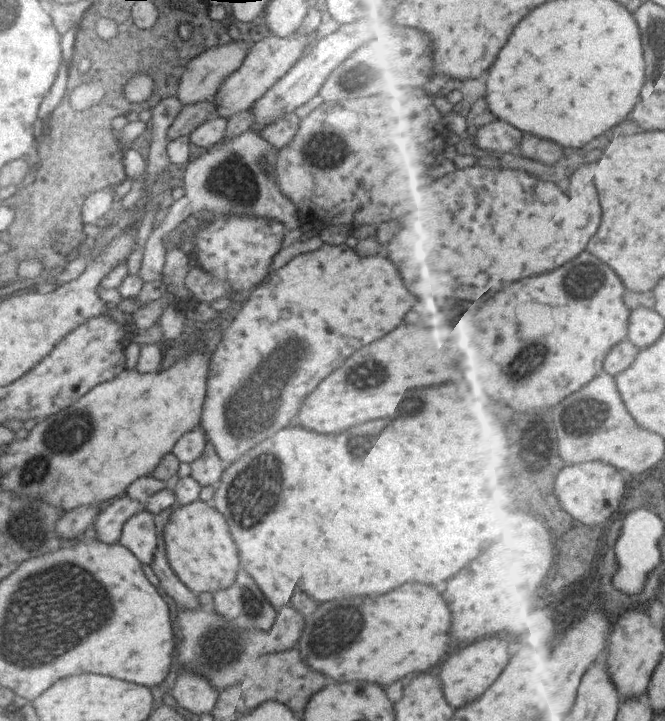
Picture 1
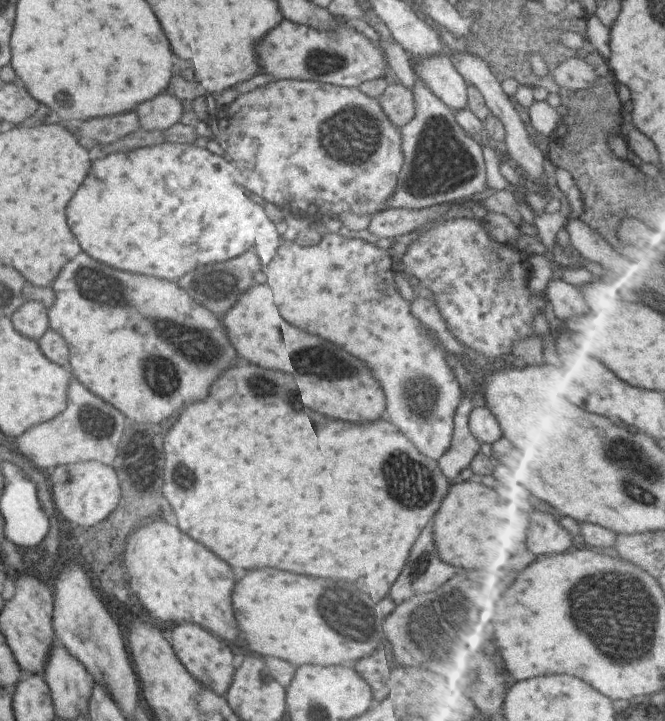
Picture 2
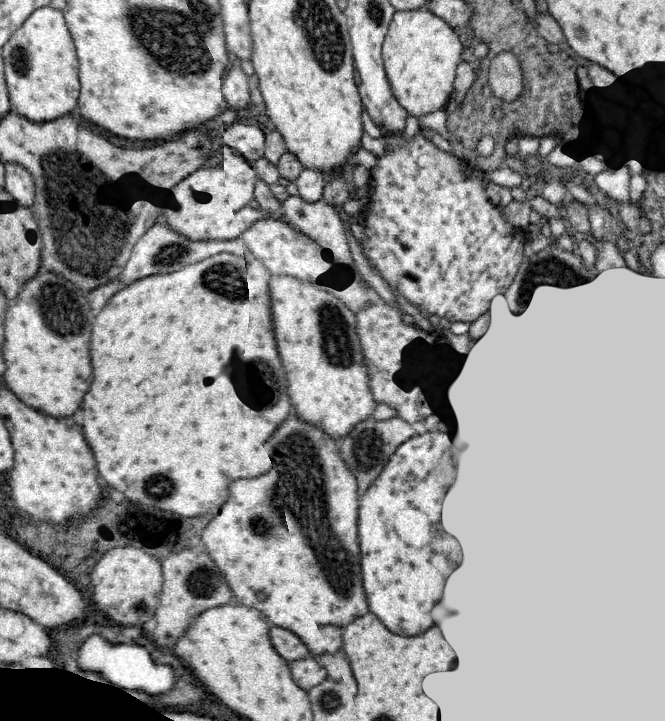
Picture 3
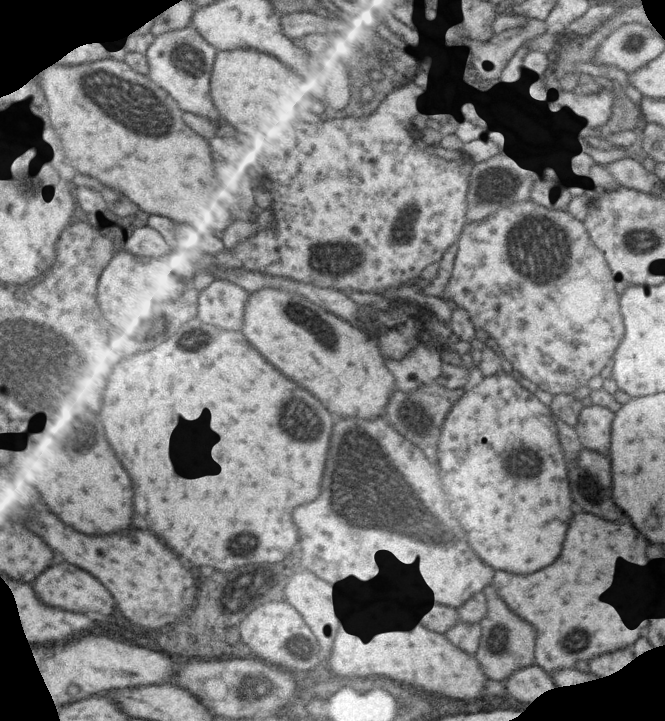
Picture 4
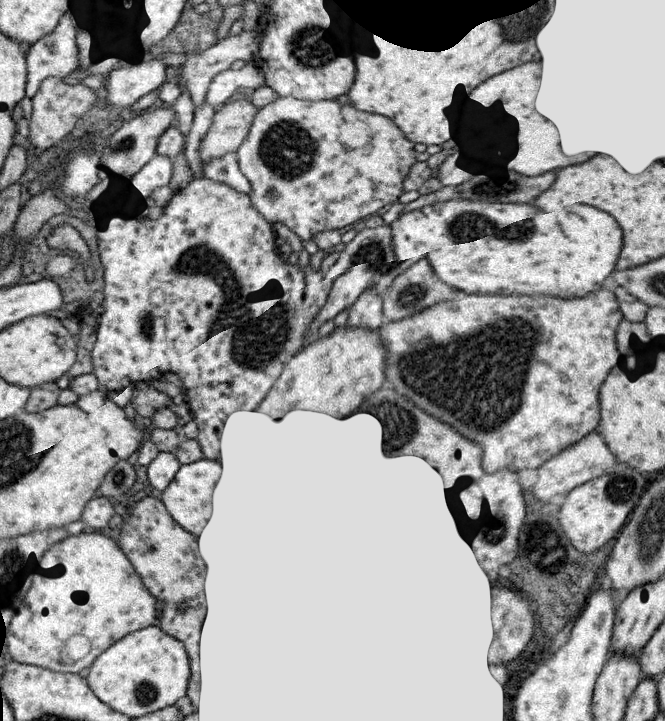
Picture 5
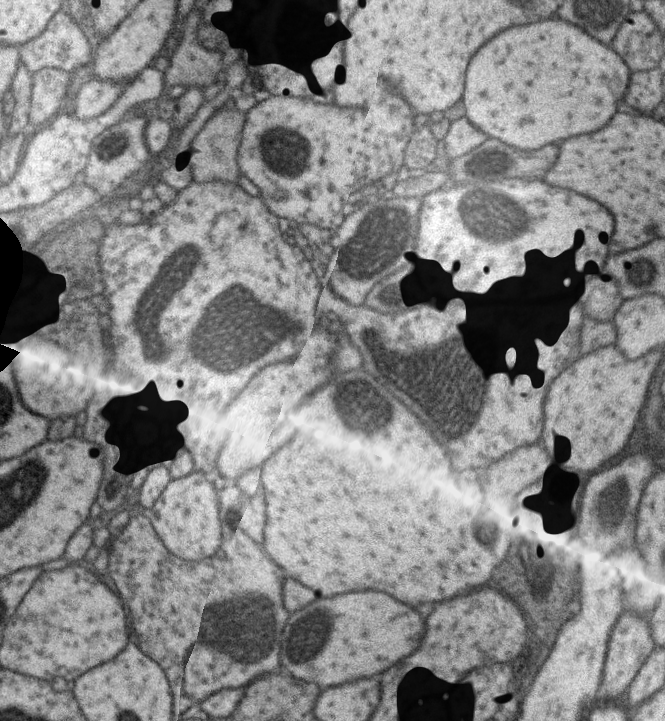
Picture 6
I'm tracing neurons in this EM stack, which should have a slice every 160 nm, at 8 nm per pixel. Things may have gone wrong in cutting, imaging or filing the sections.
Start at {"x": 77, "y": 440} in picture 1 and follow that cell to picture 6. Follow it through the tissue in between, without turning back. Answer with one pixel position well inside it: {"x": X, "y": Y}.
{"x": 21, "y": 514}

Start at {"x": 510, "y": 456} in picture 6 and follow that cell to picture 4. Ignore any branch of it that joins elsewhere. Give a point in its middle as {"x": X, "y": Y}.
{"x": 323, "y": 607}

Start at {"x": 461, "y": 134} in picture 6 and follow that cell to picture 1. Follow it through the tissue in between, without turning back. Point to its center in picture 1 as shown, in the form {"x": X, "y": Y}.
{"x": 497, "y": 135}

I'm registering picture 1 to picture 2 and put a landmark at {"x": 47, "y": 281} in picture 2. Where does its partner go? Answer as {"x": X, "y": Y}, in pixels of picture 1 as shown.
{"x": 625, "y": 284}

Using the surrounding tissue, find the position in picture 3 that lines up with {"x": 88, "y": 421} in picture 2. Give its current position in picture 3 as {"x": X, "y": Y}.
{"x": 208, "y": 594}

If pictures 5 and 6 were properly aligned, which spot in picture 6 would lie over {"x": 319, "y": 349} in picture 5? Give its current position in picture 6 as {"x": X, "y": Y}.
{"x": 289, "y": 355}

